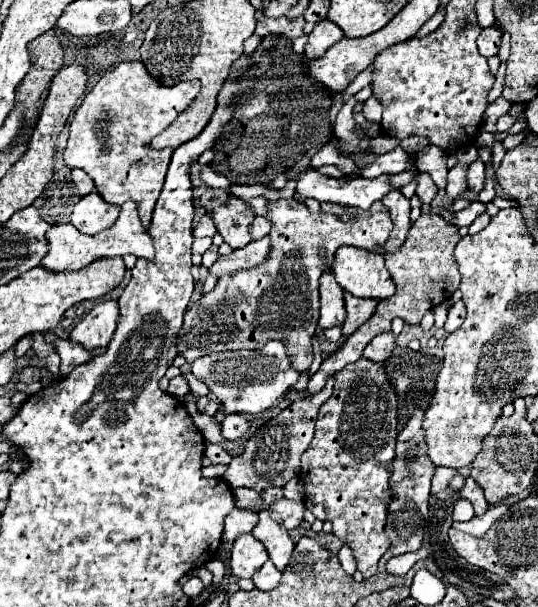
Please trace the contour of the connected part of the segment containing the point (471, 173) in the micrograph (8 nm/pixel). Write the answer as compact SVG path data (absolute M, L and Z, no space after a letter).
M475 160L467 166L467 186L473 192L481 192L485 182L485 164L481 160Z

